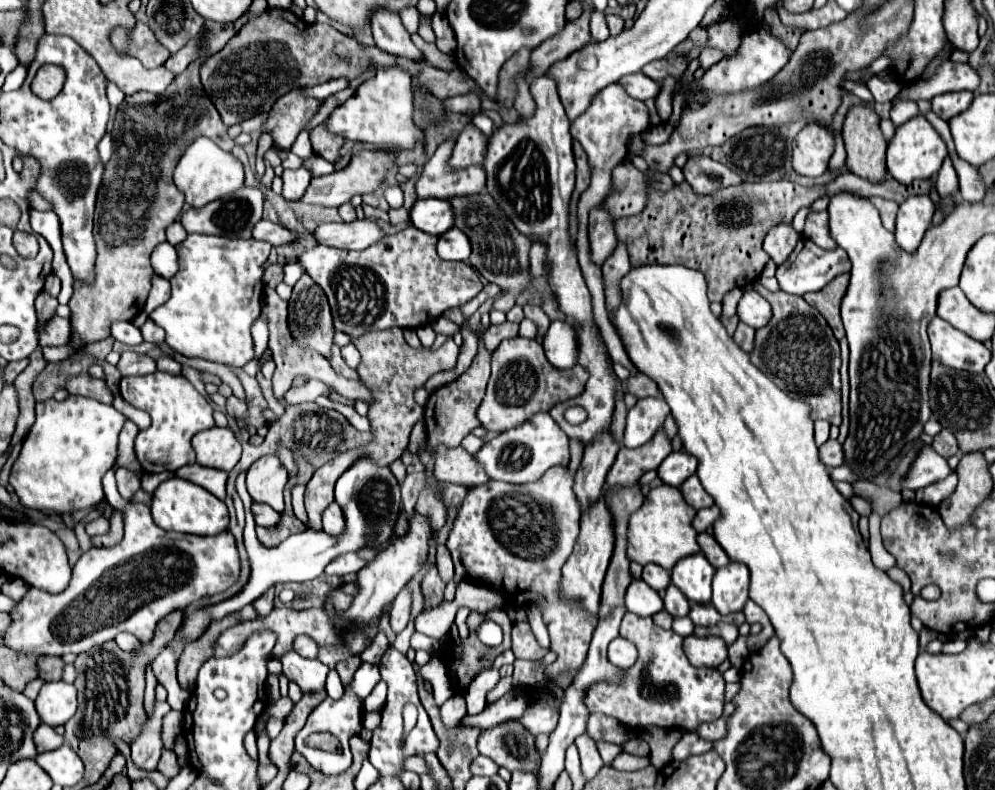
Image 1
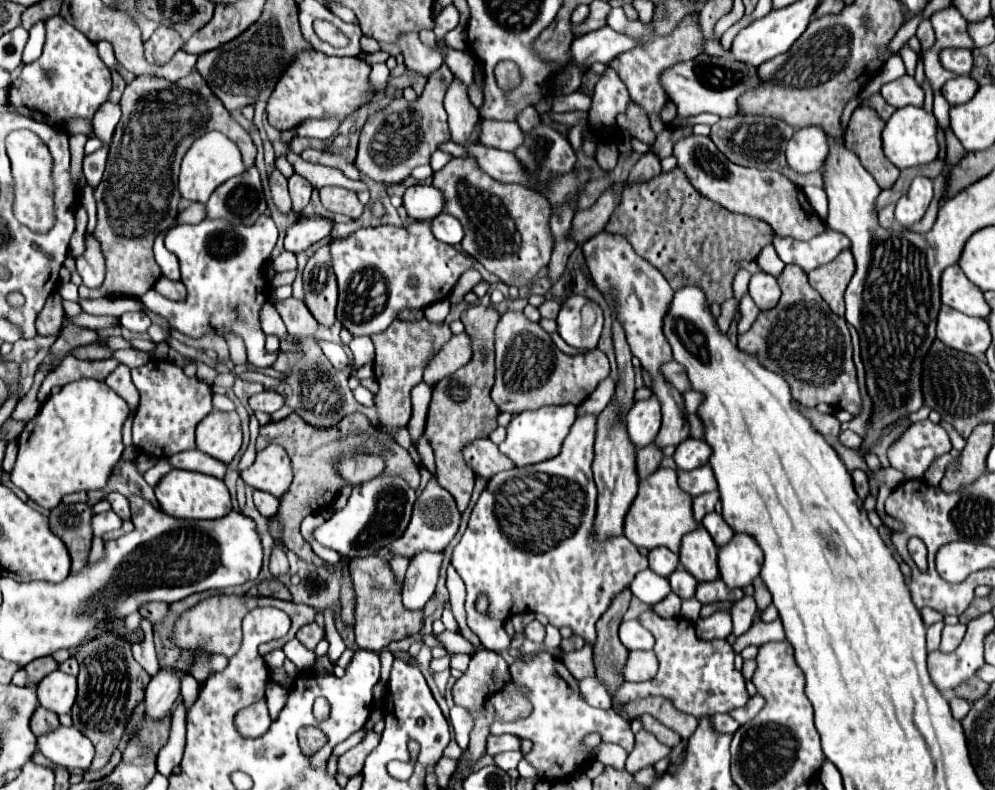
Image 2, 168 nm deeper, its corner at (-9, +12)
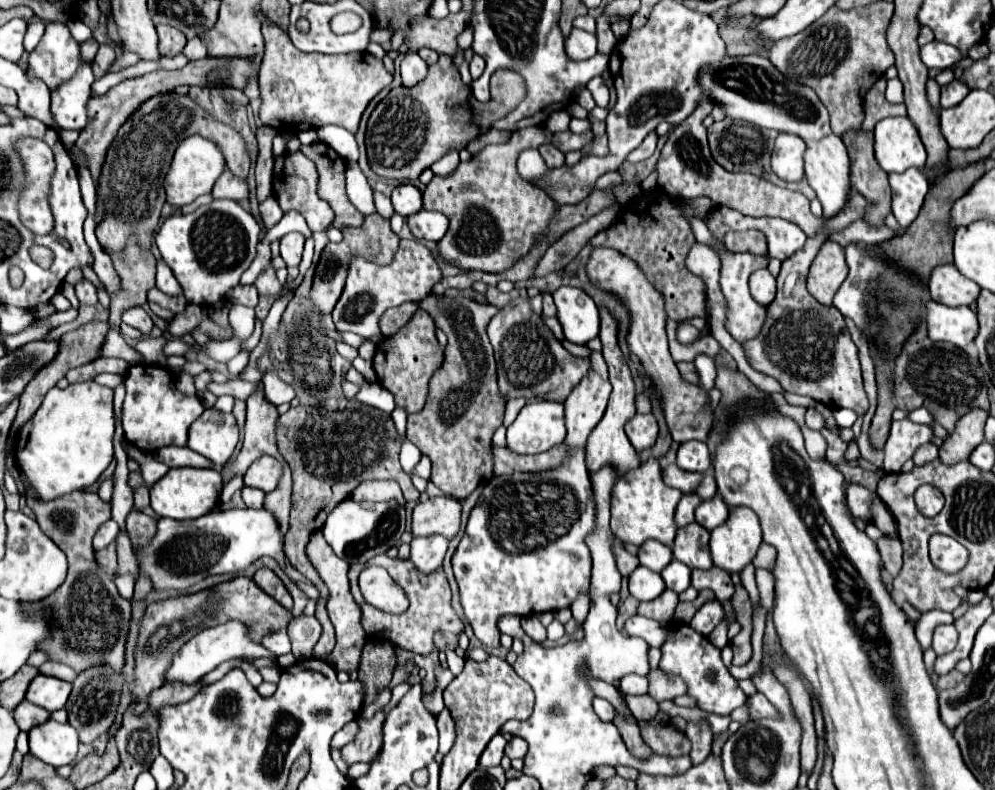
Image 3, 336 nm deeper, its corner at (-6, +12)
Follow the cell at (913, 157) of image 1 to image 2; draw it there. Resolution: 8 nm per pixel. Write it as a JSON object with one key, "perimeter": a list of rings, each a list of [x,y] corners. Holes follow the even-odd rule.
{"perimeter":[[[902,107],[896,109],[894,115],[886,121],[882,131],[882,147],[884,155],[902,171],[916,165],[932,163],[938,157],[938,141],[936,141],[936,117],[926,113],[922,107]]]}

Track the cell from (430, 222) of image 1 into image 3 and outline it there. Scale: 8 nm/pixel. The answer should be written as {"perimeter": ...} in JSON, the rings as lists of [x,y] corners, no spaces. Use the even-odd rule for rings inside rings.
{"perimeter":[[[403,183],[395,187],[391,193],[391,201],[393,201],[393,209],[403,217],[409,217],[411,213],[419,213],[423,209],[423,193],[411,183]]]}

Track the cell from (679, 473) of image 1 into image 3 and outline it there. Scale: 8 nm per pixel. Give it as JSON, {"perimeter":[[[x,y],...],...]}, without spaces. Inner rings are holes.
{"perimeter":[[[687,441],[679,445],[677,467],[683,471],[705,473],[711,467],[711,453],[703,441]]]}

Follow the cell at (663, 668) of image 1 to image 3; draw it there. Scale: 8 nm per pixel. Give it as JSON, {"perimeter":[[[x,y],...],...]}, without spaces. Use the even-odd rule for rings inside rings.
{"perimeter":[[[685,623],[669,625],[669,635],[661,647],[661,663],[659,669],[665,673],[679,675],[687,685],[687,695],[697,701],[699,709],[707,709],[709,713],[729,715],[733,709],[747,703],[747,695],[741,691],[737,681],[731,677],[721,659],[721,649],[717,649],[707,637],[699,635]]]}

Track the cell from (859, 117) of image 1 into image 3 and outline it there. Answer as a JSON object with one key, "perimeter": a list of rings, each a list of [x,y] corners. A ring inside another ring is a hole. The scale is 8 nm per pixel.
{"perimeter":[[[847,131],[843,143],[849,151],[853,167],[851,181],[855,181],[855,189],[869,201],[875,201],[875,209],[871,209],[865,221],[883,225],[883,217],[891,211],[891,187],[889,175],[879,167],[873,153],[873,131]]]}

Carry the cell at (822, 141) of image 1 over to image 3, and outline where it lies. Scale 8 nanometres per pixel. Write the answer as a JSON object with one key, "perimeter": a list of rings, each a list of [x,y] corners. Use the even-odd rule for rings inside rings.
{"perimeter":[[[781,133],[775,141],[775,149],[771,155],[771,167],[783,181],[799,181],[805,175],[803,155],[807,145],[799,135]]]}

